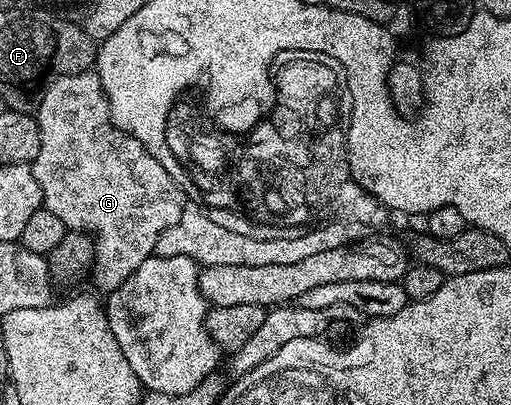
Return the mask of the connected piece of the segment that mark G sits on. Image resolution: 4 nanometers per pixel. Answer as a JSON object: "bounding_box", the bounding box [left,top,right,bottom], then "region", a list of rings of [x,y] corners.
{"bounding_box":[32,70,184,293],"region":[[[93,70],[55,79],[42,93],[36,118],[40,125],[40,153],[36,153],[32,166],[36,185],[40,185],[42,205],[56,213],[67,229],[85,231],[96,237],[92,264],[94,283],[102,293],[115,291],[132,277],[132,273],[136,273],[136,269],[140,269],[149,255],[154,254],[160,233],[182,219],[184,193],[168,169],[164,169],[164,165],[160,165],[140,141],[114,124],[108,97],[100,77]]]}

